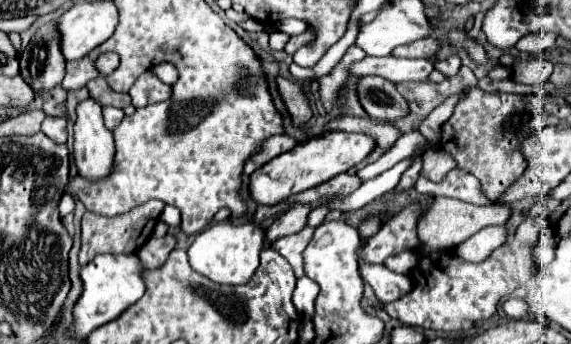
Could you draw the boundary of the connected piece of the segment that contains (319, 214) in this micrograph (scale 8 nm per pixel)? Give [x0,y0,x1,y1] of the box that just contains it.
[308,205,330,227]

